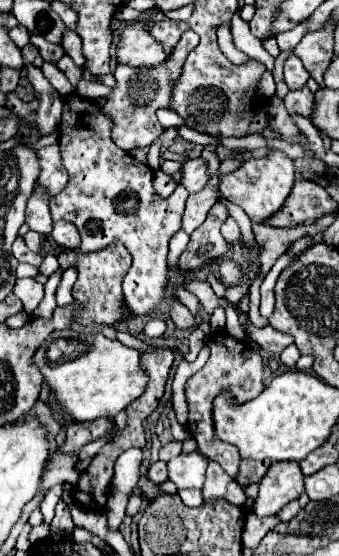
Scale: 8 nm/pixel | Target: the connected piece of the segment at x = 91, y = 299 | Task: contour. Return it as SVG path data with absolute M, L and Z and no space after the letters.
M108 246L100 252L94 254L84 254L78 252L78 280L74 284L72 296L74 300L80 300L86 304L86 310L80 314L80 324L90 324L90 322L100 322L114 326L122 318L122 278L126 276L132 260L130 254L124 246Z

